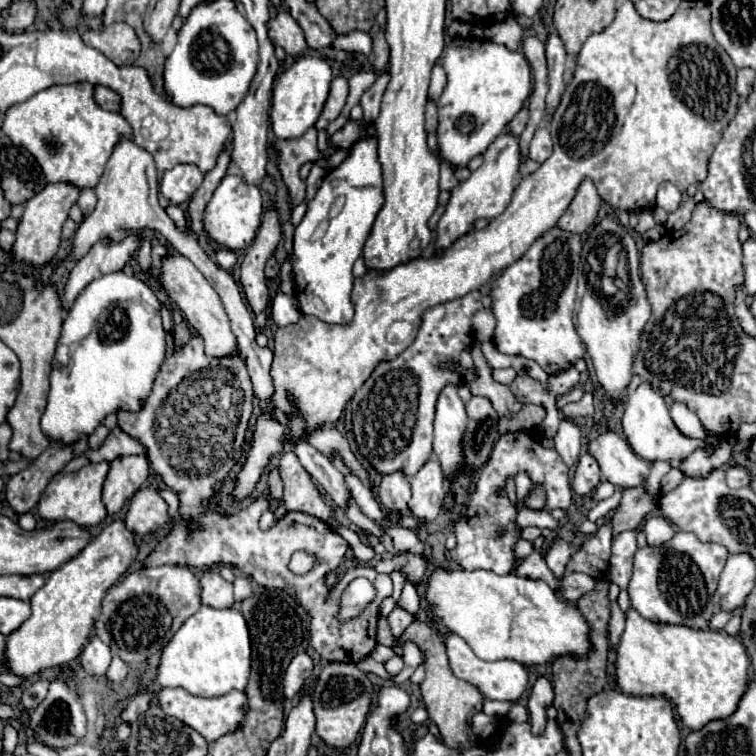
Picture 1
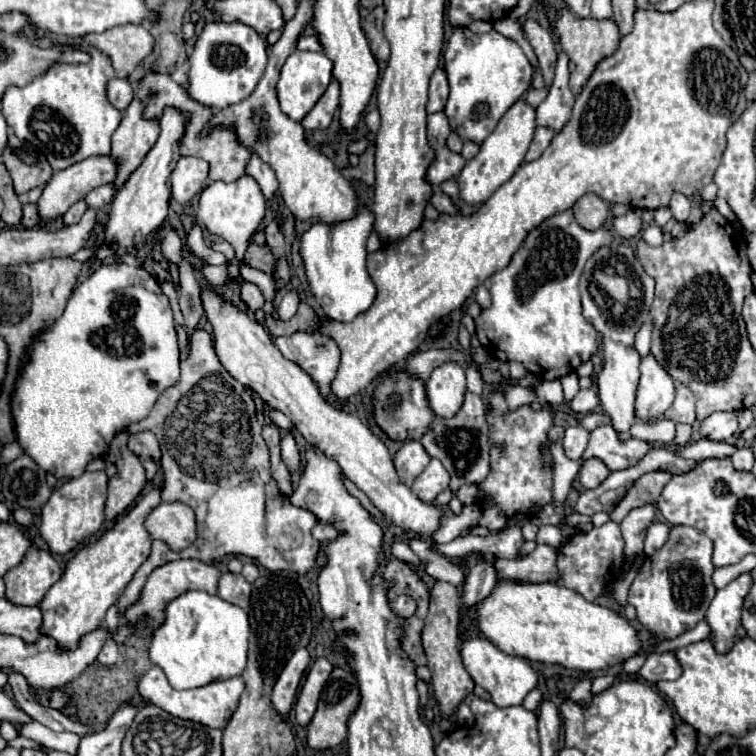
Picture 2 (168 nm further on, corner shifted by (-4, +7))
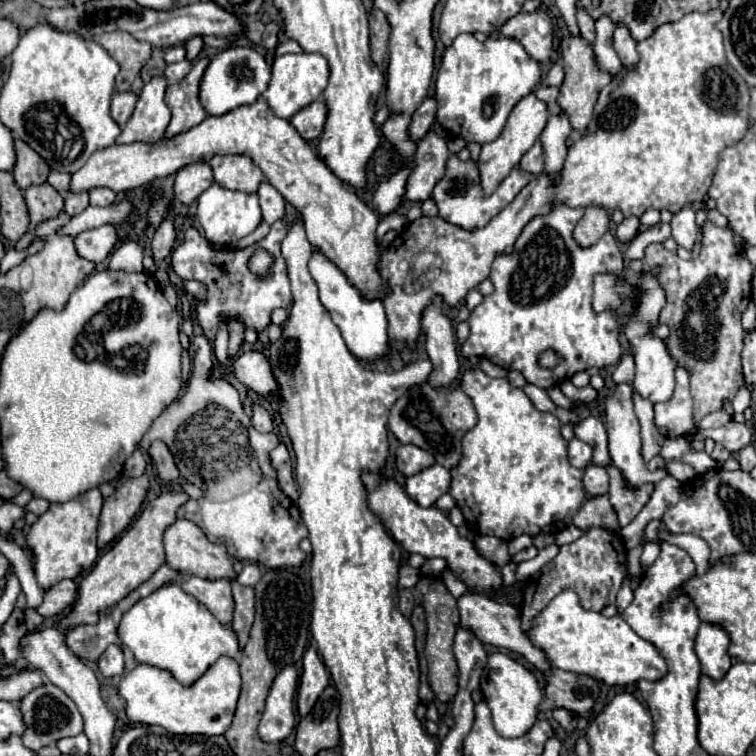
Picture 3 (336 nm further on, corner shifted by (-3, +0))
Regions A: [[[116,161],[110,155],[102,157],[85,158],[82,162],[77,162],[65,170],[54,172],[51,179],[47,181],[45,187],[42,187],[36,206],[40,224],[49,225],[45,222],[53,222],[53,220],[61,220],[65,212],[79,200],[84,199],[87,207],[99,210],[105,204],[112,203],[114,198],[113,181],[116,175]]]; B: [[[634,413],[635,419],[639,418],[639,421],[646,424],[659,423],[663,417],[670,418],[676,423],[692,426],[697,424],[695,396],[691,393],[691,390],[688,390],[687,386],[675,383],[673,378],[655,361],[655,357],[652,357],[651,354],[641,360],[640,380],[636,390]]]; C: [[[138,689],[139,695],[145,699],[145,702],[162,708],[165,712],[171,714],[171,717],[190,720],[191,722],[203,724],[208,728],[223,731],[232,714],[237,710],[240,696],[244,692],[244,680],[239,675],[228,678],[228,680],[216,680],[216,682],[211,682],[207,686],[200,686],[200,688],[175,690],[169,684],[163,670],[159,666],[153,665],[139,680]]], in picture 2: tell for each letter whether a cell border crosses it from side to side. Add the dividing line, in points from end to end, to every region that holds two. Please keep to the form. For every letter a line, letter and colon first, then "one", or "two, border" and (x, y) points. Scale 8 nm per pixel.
A: two, border (111, 184), (98, 185), (91, 189), (84, 196), (84, 199)
B: two, border (676, 383), (673, 400), (664, 413), (665, 416)
C: one

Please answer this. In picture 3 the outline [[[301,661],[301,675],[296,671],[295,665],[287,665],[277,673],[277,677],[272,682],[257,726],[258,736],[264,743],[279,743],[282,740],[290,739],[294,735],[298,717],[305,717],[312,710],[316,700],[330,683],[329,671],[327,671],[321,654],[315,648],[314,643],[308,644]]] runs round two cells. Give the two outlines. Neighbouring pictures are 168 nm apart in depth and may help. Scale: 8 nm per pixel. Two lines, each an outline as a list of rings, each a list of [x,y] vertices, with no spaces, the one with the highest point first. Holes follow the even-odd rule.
[[[314,643],[308,644],[301,661],[302,673],[299,675],[299,688],[297,688],[295,704],[296,715],[305,717],[312,710],[326,686],[329,685],[330,676]]]
[[[287,665],[272,682],[257,726],[258,736],[264,743],[279,743],[294,735],[298,722],[295,700],[299,673],[296,669],[295,665]]]

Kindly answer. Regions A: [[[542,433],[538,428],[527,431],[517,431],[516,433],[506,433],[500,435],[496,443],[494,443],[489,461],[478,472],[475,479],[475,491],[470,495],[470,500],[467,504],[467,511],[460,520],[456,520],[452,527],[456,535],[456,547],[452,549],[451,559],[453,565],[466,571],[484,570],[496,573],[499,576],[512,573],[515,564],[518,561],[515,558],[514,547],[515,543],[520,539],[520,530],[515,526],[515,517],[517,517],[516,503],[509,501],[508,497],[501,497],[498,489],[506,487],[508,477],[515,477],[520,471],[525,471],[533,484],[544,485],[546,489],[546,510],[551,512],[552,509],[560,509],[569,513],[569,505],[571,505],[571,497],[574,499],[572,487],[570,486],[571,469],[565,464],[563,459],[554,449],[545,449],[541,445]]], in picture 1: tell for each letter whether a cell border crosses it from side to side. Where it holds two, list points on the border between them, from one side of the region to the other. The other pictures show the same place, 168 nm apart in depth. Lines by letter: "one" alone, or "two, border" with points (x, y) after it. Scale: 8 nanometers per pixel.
A: one

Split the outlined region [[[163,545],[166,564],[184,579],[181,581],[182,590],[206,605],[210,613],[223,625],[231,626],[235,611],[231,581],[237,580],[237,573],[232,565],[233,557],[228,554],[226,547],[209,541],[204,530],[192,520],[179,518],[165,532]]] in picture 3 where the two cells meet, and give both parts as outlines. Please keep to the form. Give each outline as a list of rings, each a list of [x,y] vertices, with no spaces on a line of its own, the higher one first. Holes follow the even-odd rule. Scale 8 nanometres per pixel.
[[[177,518],[173,525],[165,532],[163,545],[166,552],[166,564],[176,571],[182,579],[200,577],[207,580],[225,579],[226,581],[237,580],[234,571],[233,557],[228,554],[224,545],[209,541],[201,527],[192,520]]]
[[[189,577],[181,581],[182,590],[190,593],[209,609],[223,625],[231,626],[235,611],[235,602],[231,582],[225,579],[207,580]]]

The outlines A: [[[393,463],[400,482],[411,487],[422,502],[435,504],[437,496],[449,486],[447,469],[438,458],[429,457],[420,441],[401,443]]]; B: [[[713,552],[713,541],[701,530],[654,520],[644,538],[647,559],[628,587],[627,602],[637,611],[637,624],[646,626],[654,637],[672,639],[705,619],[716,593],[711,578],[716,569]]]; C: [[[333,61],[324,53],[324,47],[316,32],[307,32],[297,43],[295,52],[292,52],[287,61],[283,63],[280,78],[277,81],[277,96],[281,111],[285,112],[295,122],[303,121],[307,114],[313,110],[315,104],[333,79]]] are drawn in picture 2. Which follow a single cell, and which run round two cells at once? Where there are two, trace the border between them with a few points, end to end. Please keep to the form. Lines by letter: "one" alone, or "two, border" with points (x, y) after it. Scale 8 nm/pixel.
A: two, border (431, 457), (412, 481), (411, 487)
B: two, border (672, 526), (666, 541), (647, 557)
C: two, border (296, 50), (310, 50), (323, 52)

